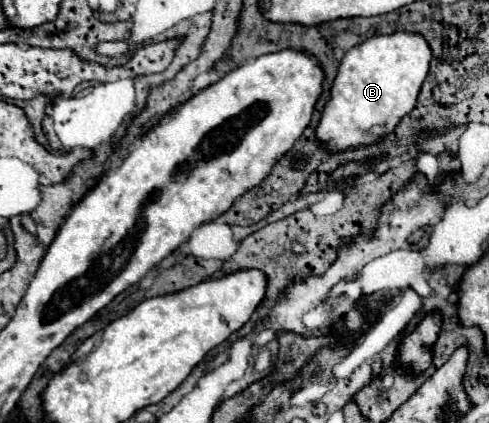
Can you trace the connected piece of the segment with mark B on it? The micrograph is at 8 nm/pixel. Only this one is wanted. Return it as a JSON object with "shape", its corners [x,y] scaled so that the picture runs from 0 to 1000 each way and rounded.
{"shape":[[[808,73],[808,83],[771,83],[726,106],[701,135],[685,182],[677,234],[665,248],[648,329],[677,362],[714,348],[755,343],[796,319],[812,291],[849,253],[857,210],[873,182],[881,111],[865,83]]]}

